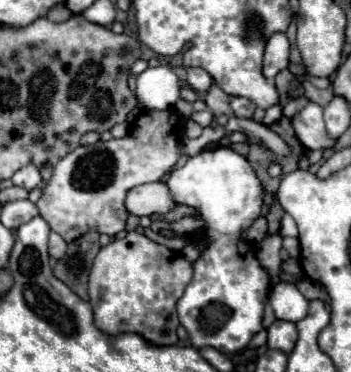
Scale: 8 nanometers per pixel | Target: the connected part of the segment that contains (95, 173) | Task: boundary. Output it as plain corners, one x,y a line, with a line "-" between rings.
172,109
170,111
144,111
136,119
136,127
132,129
134,135
128,135
124,139
110,139
106,143
98,141
96,145
90,145
90,147
76,147
56,165
52,179
46,185
42,185
44,193
36,203
40,209
40,217
48,221
50,229
62,235
66,243
72,243
74,239
78,239
78,235
84,235
86,231
98,231
106,235
122,233
126,227
126,217
128,217
128,211
124,205
126,191
142,183
160,181
178,163
180,159
178,141
182,135
180,127
182,127
182,119

